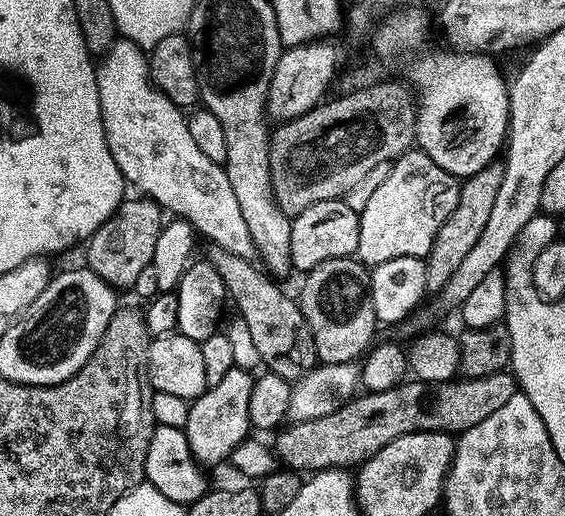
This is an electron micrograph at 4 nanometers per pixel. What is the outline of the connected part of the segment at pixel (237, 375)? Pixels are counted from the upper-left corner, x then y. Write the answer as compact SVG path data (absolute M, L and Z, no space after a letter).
M234 366L231 371L224 373L221 381L209 384L206 392L190 403L188 425L184 430L188 445L199 464L225 464L236 445L240 445L251 434L248 401L252 397L255 376L248 372L250 371L245 366Z

